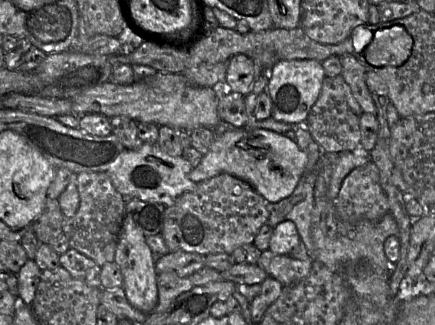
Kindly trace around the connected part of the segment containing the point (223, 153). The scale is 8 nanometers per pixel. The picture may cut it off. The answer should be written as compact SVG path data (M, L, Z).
M230 128L215 132L212 146L189 177L200 183L227 173L250 184L269 203L277 203L293 193L306 172L306 164L306 153L284 134L264 129Z

